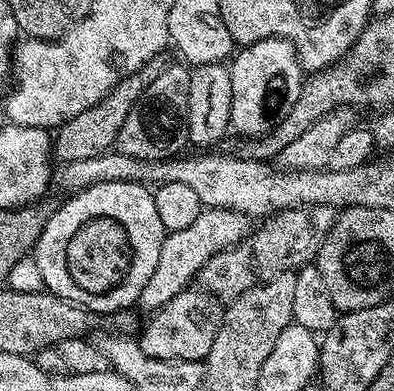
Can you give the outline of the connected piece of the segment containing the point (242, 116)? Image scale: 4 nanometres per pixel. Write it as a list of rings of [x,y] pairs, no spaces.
[[[266,38],[242,47],[230,59],[229,69],[233,80],[231,130],[243,134],[239,136],[247,140],[262,138],[277,128],[281,120],[289,116],[303,91],[305,71],[299,62],[299,53],[284,38]]]

